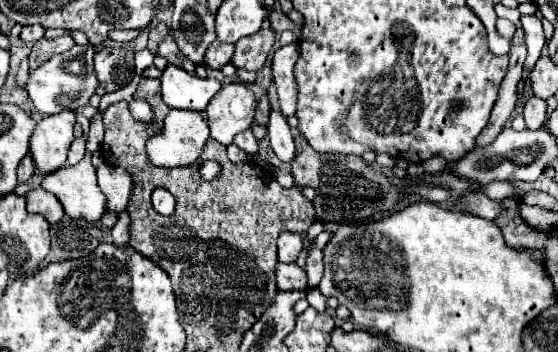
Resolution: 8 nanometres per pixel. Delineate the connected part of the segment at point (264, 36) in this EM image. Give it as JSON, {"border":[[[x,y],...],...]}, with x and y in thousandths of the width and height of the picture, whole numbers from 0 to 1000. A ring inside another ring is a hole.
{"border":[[[466,82],[455,99],[434,105],[423,122],[423,145],[416,162],[416,185],[423,196],[441,202],[466,202],[477,179],[477,162],[495,116],[495,94],[487,82]]]}

